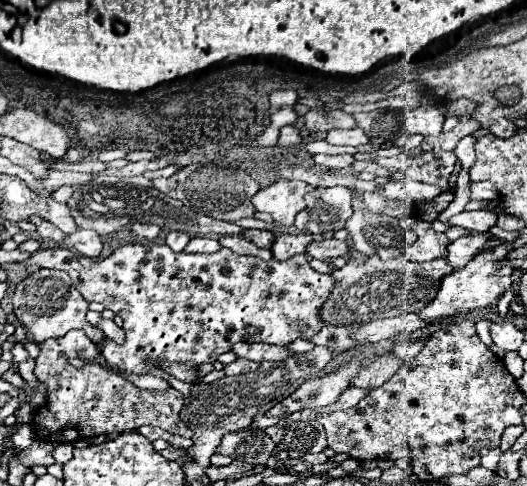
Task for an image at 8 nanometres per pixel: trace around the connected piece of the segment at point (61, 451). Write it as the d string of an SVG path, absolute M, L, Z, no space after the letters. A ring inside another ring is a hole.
M56 444L54 458L58 464L66 464L72 458L72 444Z

